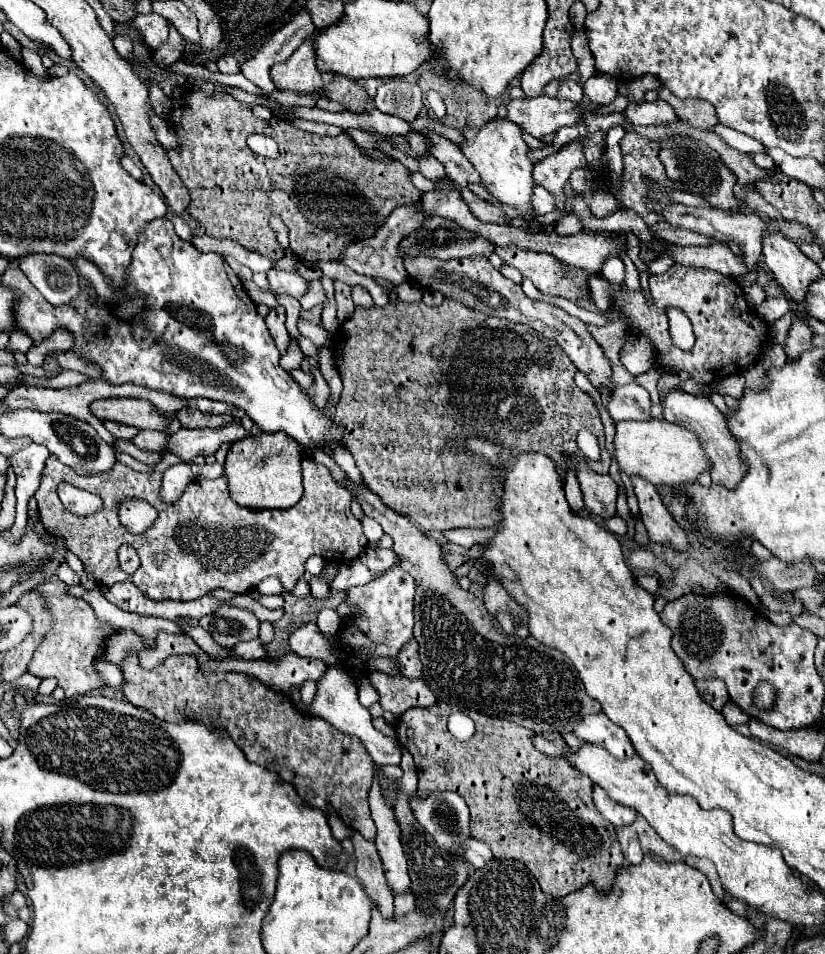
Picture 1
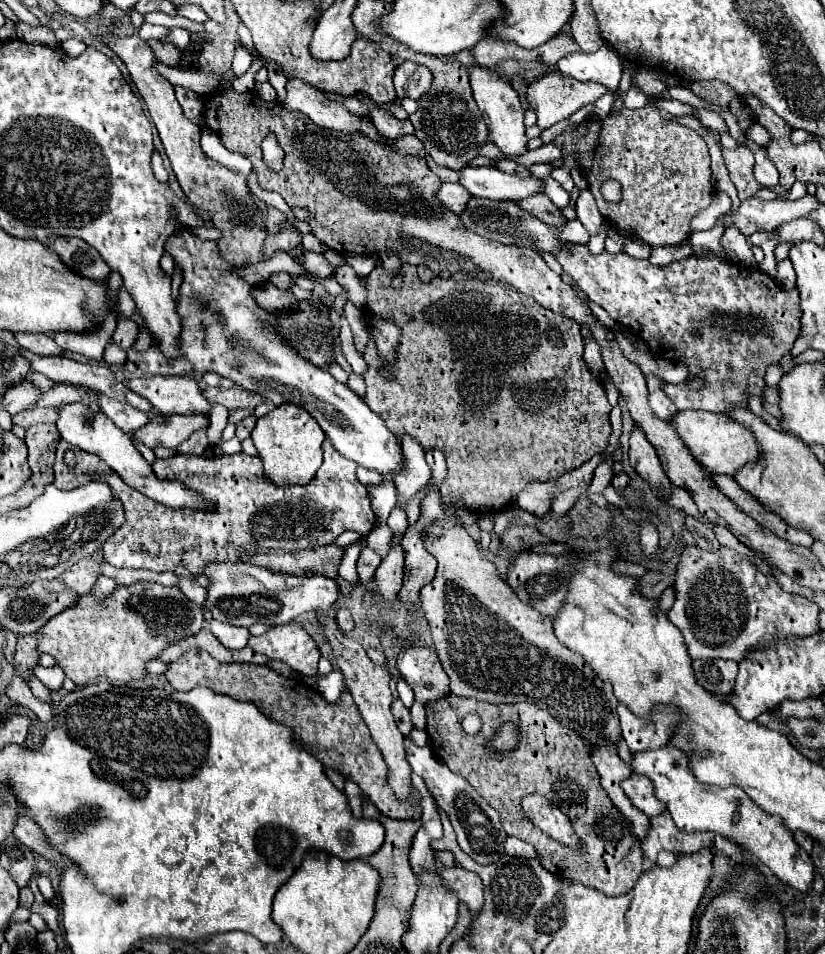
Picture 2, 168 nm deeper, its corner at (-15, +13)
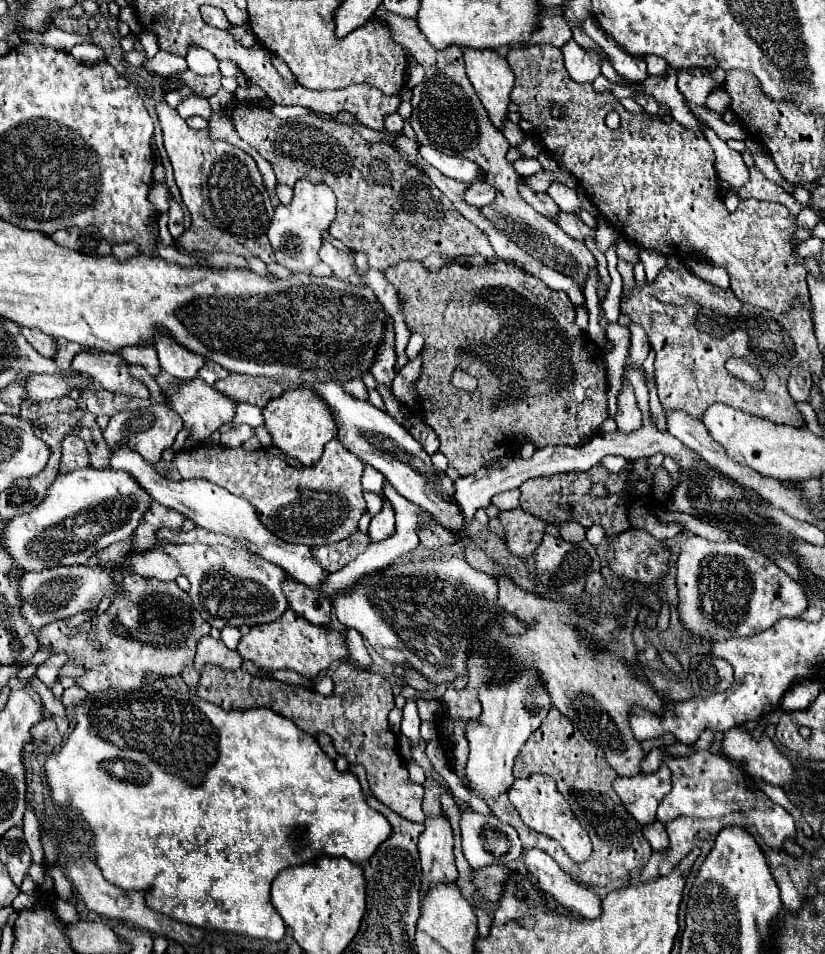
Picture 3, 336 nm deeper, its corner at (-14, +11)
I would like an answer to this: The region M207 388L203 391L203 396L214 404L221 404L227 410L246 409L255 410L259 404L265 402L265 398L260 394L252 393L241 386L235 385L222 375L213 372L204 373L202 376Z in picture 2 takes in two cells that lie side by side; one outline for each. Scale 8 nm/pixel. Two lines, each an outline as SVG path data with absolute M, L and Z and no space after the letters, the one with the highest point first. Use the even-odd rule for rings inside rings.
M213 372L204 373L201 377L207 387L220 387L228 389L235 386L235 382L233 382L233 380Z
M233 386L233 388L207 387L203 391L203 396L214 404L221 404L227 410L246 409L255 410L259 404L265 402L265 398L260 394L252 393L245 390L241 386Z

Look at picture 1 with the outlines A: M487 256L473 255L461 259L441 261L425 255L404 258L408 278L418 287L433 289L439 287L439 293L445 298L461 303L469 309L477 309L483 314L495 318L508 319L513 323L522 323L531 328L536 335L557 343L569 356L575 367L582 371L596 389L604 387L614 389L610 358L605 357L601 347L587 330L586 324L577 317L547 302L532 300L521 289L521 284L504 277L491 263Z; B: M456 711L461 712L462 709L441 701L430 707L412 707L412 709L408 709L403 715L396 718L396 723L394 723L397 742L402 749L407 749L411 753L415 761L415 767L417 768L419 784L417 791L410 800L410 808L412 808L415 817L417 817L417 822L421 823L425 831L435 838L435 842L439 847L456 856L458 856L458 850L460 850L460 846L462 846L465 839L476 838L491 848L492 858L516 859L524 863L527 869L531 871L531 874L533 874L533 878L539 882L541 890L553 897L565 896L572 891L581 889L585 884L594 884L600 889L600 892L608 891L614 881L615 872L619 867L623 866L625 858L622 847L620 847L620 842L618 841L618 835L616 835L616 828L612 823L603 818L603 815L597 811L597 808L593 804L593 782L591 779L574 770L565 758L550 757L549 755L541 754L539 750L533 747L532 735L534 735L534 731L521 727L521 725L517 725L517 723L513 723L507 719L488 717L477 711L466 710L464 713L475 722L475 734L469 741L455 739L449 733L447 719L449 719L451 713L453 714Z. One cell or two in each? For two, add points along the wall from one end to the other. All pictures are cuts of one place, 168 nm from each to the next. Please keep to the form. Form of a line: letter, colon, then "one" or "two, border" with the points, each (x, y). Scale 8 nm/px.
A: one
B: two, border (415, 793), (425, 796), (434, 791), (447, 789), (455, 791), (468, 808), (470, 837)

